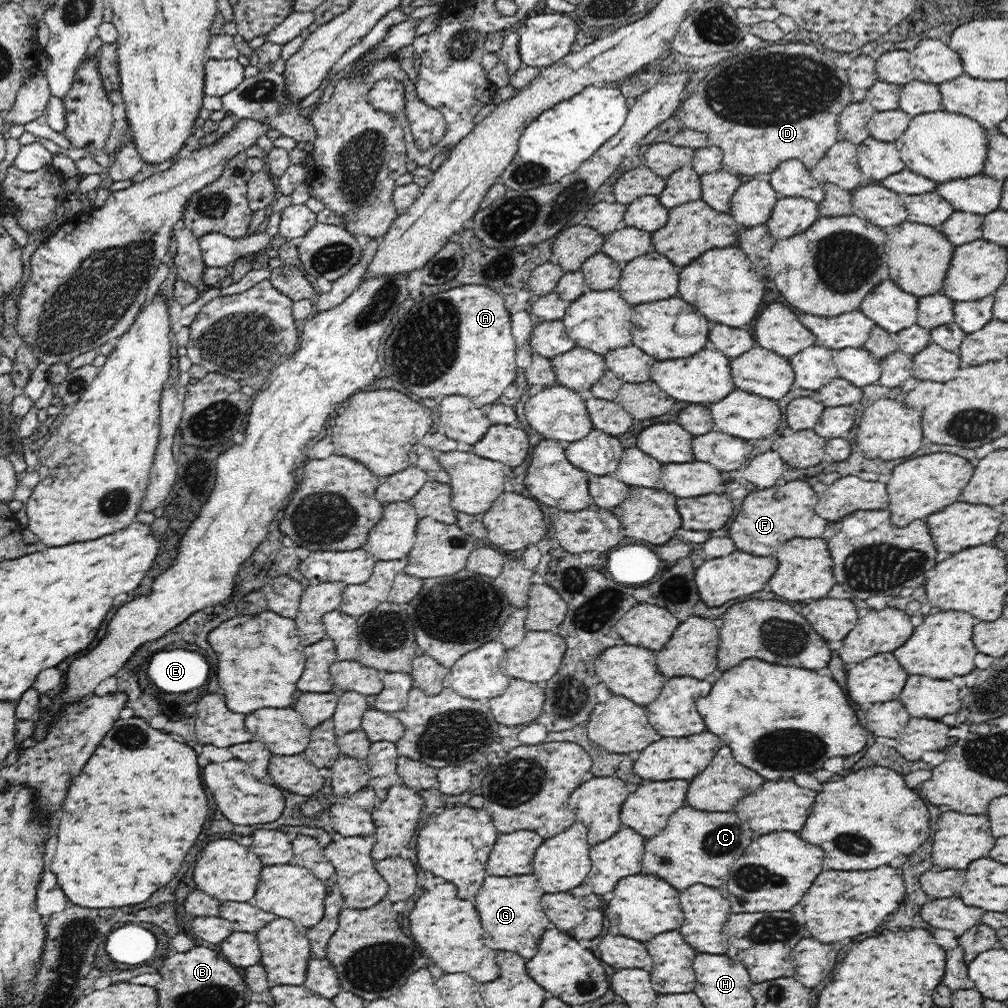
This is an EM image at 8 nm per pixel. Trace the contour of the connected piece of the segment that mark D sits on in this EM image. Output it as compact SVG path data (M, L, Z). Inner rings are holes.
M793 41L784 46L784 44L771 45L767 48L757 49L746 53L736 53L732 58L720 62L718 66L709 68L709 73L700 81L691 95L685 96L682 106L676 111L678 118L684 123L686 129L698 132L705 132L709 138L709 144L721 148L723 152L722 169L735 175L756 176L756 174L770 174L780 163L785 160L796 159L802 161L807 169L815 167L821 158L824 158L825 152L840 139L839 136L839 115L846 106L849 106L853 100L851 97L851 88L847 77L847 71L838 68L834 63L836 55L826 52L820 52L813 44L806 42Z

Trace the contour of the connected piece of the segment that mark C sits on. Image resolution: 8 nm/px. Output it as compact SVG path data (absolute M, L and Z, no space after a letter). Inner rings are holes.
M696 808L676 810L666 828L646 839L641 873L666 880L679 891L693 884L719 888L728 876L730 866L744 854L752 842L752 830L738 820L734 812L706 812Z

